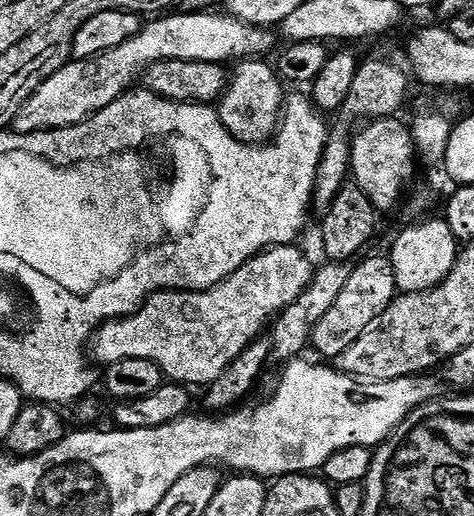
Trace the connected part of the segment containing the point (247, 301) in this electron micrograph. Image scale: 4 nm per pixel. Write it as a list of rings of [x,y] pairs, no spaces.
[[[295,245],[268,247],[245,261],[241,269],[203,291],[158,291],[144,301],[139,311],[120,319],[110,319],[95,328],[89,344],[90,358],[96,364],[106,365],[125,361],[129,357],[145,357],[145,361],[157,364],[170,382],[181,383],[191,389],[206,388],[207,384],[221,377],[224,369],[239,357],[254,339],[264,334],[265,328],[279,312],[297,301],[301,293],[305,293],[313,274],[313,266],[311,267],[310,261],[307,260],[306,253],[298,251],[297,248]]]

